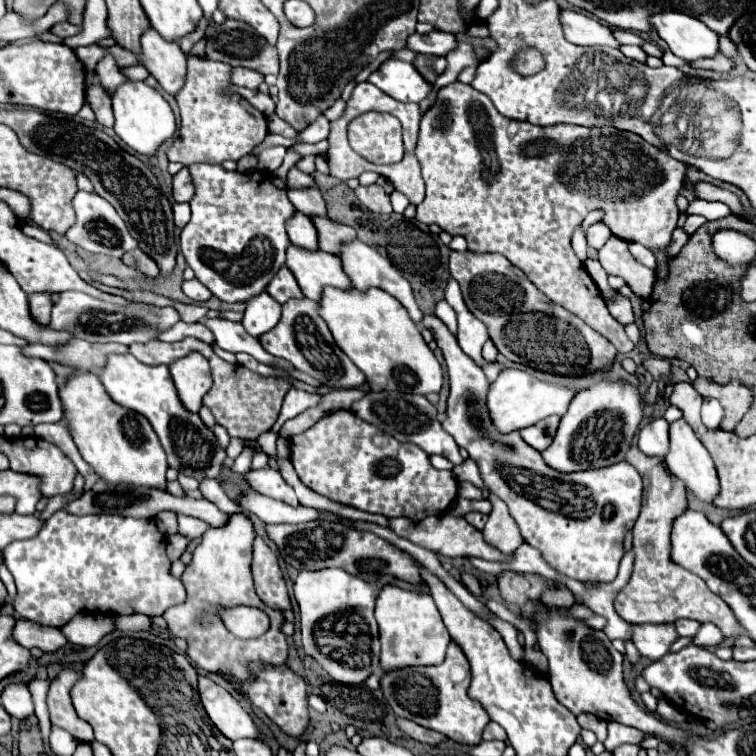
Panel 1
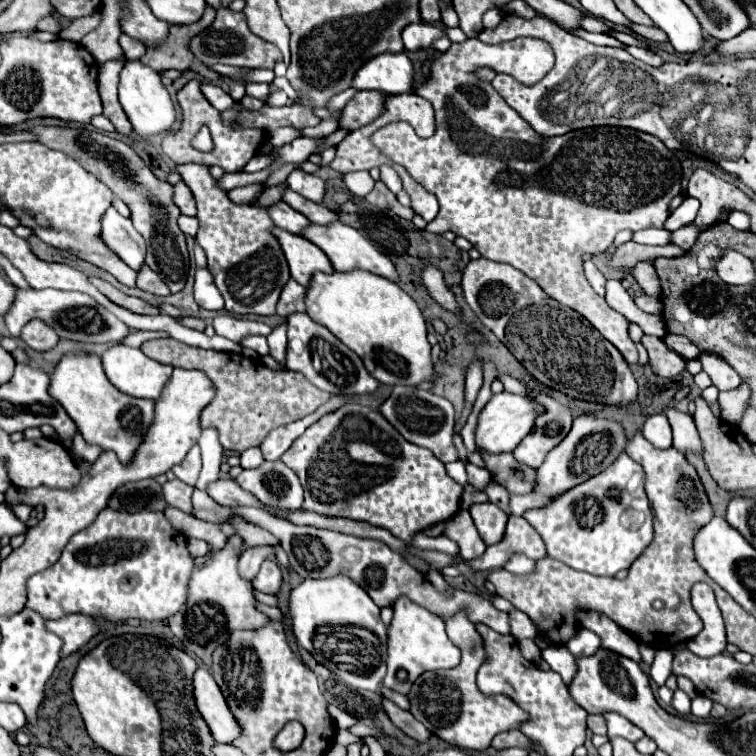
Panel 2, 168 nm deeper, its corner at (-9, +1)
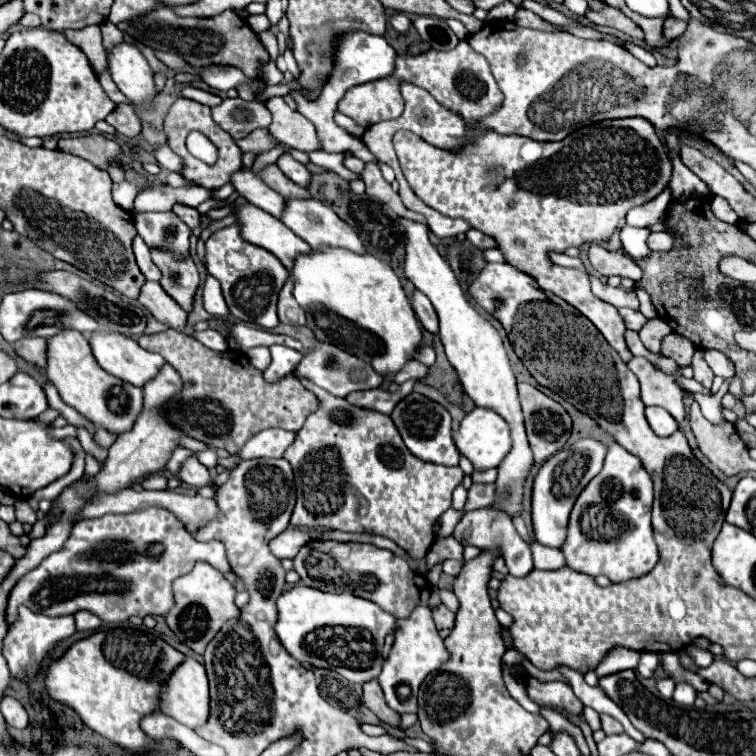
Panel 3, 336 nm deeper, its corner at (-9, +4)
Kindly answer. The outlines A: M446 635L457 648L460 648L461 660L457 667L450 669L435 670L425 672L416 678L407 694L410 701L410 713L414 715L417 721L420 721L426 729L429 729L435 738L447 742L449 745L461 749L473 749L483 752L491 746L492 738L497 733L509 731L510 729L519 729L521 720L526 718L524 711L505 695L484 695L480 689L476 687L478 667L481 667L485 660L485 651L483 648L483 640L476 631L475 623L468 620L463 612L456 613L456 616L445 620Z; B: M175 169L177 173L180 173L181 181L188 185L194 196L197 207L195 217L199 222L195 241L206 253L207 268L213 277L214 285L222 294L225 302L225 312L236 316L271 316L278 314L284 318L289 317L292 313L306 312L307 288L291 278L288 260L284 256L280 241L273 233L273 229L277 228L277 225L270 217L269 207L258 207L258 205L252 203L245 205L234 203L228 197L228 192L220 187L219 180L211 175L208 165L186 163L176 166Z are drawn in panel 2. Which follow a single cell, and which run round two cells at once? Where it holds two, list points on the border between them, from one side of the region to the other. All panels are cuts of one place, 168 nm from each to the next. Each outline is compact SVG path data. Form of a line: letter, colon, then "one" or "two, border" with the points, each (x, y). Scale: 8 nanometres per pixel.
A: one
B: two, border (290, 277), (279, 292), (276, 301), (276, 313)

